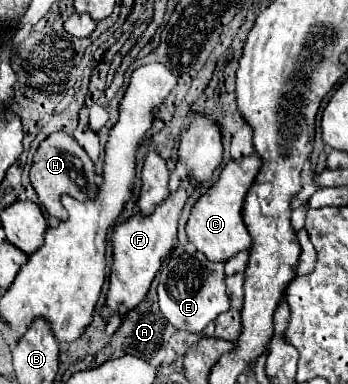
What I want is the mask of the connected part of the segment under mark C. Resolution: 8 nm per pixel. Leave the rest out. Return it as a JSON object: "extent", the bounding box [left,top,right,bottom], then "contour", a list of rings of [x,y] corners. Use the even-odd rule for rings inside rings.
{"extent":[186,154,262,262],"contour":[[[254,154],[244,156],[242,160],[230,160],[224,170],[220,172],[220,178],[216,184],[208,188],[208,192],[194,204],[192,214],[186,224],[186,234],[188,240],[208,258],[208,260],[218,260],[226,262],[230,256],[238,254],[240,250],[248,250],[252,244],[252,238],[246,230],[244,218],[242,218],[242,208],[244,208],[244,198],[246,190],[250,190],[250,184],[254,182],[254,176],[258,174],[258,168],[262,166],[262,158]]]}

